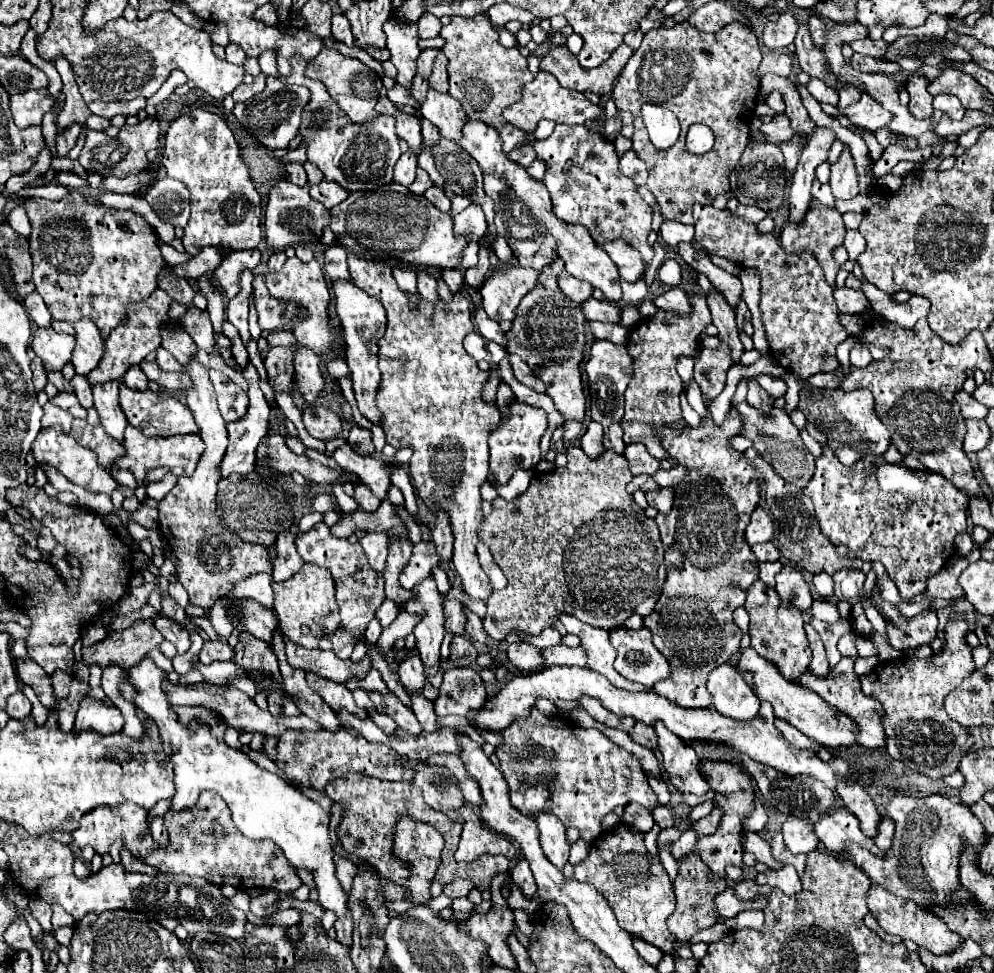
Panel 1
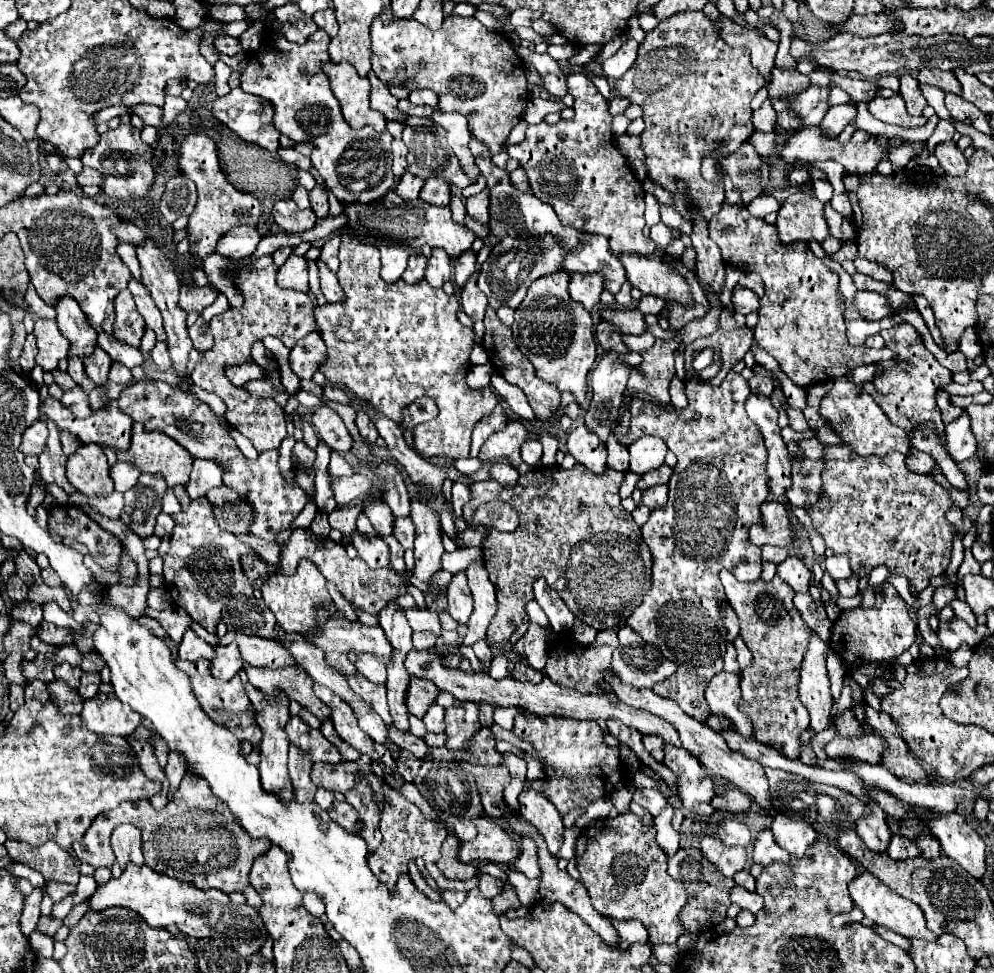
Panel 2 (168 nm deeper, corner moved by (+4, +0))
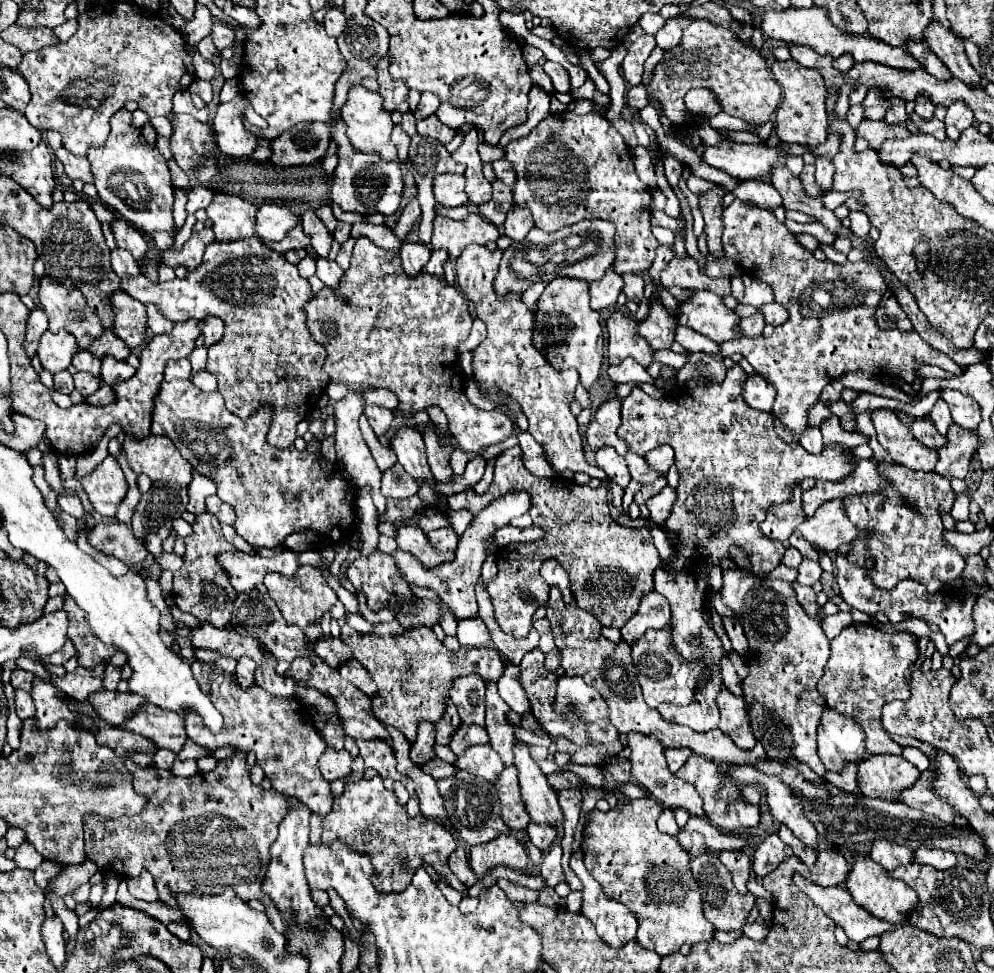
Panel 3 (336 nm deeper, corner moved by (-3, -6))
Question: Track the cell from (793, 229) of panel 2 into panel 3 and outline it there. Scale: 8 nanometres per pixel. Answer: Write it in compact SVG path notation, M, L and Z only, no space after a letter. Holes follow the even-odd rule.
M817 159L815 163L815 183L819 185L819 189L827 189L831 191L833 189L833 173L835 173L835 167L831 161L823 161L823 159Z

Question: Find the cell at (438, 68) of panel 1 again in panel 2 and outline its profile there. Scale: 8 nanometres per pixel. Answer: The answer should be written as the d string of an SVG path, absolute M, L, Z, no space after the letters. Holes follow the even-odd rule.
M426 89L410 91L410 97L408 99L414 105L432 105L432 107L436 107L436 103L438 103L438 95L434 91L426 91Z

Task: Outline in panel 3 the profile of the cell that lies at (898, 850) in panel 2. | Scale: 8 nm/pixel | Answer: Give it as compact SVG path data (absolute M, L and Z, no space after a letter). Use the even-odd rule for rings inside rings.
M915 849L913 861L931 865L935 869L949 869L955 865L955 855L951 851L941 851L941 849Z

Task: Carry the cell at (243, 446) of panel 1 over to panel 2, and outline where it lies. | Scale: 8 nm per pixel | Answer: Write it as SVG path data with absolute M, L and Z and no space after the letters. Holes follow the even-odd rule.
M194 459L192 475L186 487L186 493L190 499L198 499L204 497L210 489L220 487L222 485L222 473L224 467L218 465L216 461L208 461L208 459Z

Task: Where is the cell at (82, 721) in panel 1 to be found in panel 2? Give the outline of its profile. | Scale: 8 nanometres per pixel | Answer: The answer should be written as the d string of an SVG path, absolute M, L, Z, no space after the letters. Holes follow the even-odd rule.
M98 693L92 699L84 701L82 719L90 731L98 735L132 735L140 725L142 719L132 711L132 707L124 707L114 693Z

